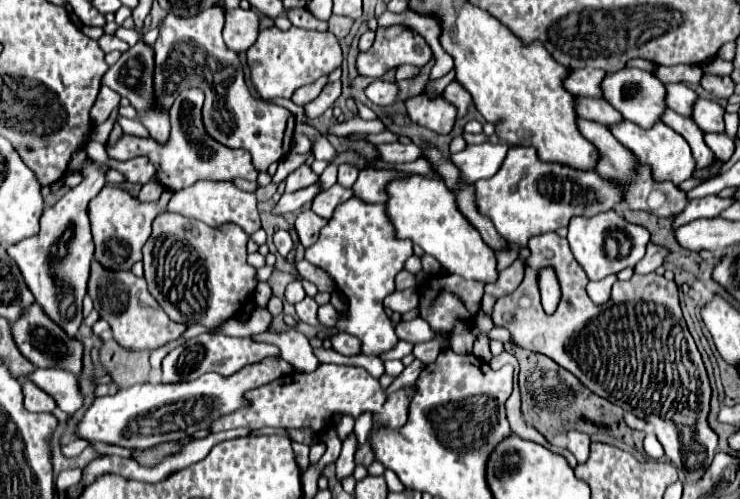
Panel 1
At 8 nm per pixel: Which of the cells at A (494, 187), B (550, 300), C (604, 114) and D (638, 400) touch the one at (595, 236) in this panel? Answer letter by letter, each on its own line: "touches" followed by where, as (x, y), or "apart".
A: touches (590, 216)
B: apart
C: apart
D: touches (577, 260)

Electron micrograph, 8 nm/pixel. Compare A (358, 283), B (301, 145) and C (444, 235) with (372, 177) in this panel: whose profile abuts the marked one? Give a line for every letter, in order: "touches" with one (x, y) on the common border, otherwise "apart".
A: touches (367, 203)
B: apart
C: touches (388, 182)

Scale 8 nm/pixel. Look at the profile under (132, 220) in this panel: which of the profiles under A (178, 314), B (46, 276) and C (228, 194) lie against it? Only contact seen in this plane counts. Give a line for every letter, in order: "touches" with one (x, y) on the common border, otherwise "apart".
A: touches (150, 233)
B: touches (89, 221)
C: touches (168, 202)

